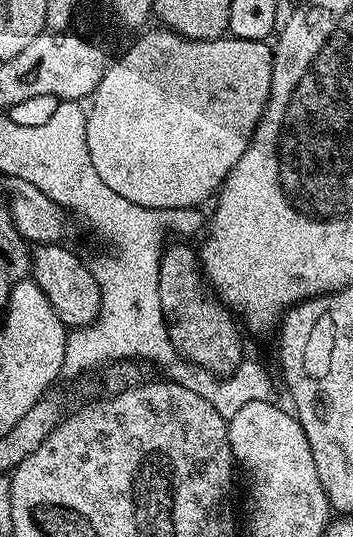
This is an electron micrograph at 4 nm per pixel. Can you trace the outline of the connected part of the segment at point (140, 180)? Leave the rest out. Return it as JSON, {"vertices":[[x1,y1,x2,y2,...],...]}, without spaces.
{"vertices":[[156,26,153,32,145,31,120,57,113,59,104,72,102,82,98,82,96,91,87,105,88,121,86,122,86,146,90,150,90,162,94,162,94,170,110,190,122,194,122,198,130,198,138,206,147,208,195,208,203,205,203,200,213,195,223,184,224,179,234,170,238,158,246,150,256,123,260,120,264,107,268,104,270,82,272,81,273,49,263,40,238,40,221,38,218,40,188,40,176,32,170,32,163,26]]}

